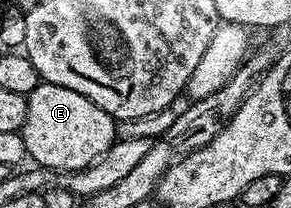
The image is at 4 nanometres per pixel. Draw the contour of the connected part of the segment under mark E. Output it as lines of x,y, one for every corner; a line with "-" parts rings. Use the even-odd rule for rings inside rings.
42,81
26,98
26,121
19,133
28,150
27,158
32,159
35,166
48,167
51,171
77,171
102,157
102,153
106,153
106,149
110,149
110,145
118,138
117,120
107,115
98,105
94,105
94,101
82,97
82,93
74,93
74,89
62,89
62,85

